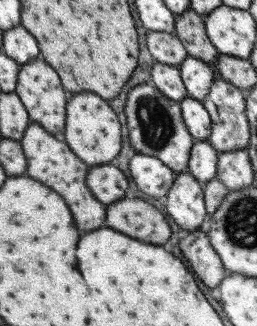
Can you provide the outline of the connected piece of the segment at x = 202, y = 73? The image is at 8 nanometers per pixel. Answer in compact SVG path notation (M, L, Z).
M187 56L176 67L179 70L179 76L185 86L187 96L201 101L208 94L208 90L212 86L212 78L214 78L214 74L206 62Z

